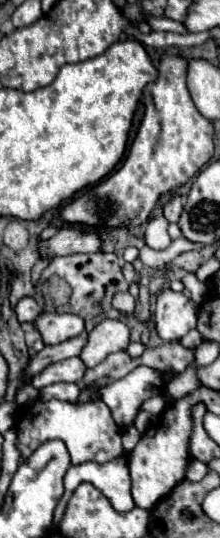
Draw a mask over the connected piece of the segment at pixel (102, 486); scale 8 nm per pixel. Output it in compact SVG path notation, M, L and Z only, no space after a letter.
M123 457L105 465L89 463L89 473L69 473L65 503L81 483L91 483L95 489L103 491L119 513L127 513L135 507L131 497L131 477L127 469L127 461Z

